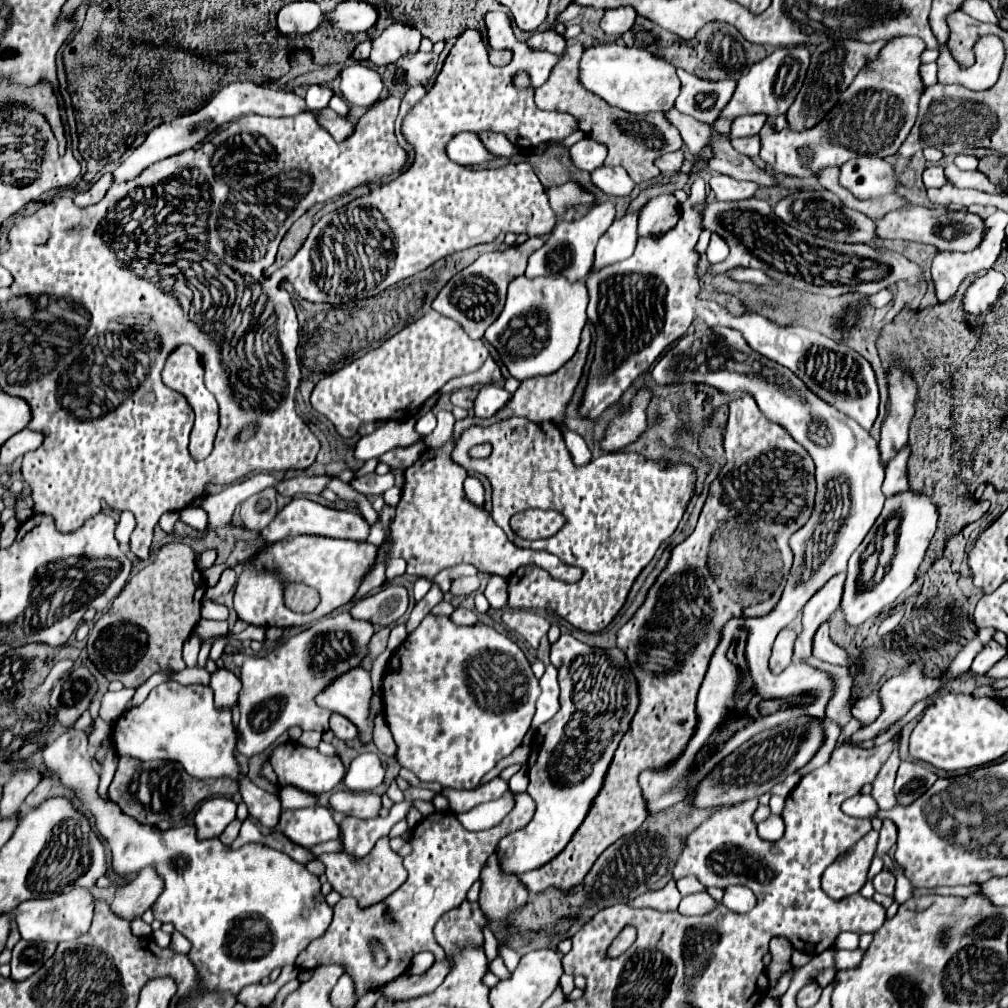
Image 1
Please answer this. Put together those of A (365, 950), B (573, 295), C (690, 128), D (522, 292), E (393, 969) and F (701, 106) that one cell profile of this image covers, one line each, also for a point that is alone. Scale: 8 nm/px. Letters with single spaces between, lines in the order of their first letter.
A E
B D
C
F

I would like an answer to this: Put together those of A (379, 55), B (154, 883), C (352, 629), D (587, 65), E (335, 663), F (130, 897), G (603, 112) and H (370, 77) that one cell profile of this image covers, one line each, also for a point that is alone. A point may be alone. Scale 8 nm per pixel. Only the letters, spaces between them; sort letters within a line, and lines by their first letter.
A
B F
C E
D
G
H

